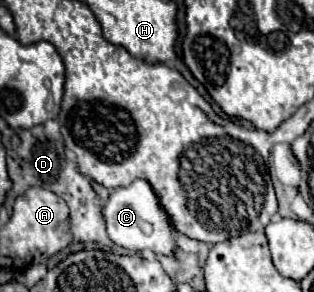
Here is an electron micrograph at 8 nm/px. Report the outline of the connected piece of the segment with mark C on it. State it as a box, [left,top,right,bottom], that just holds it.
[102,179,176,255]

